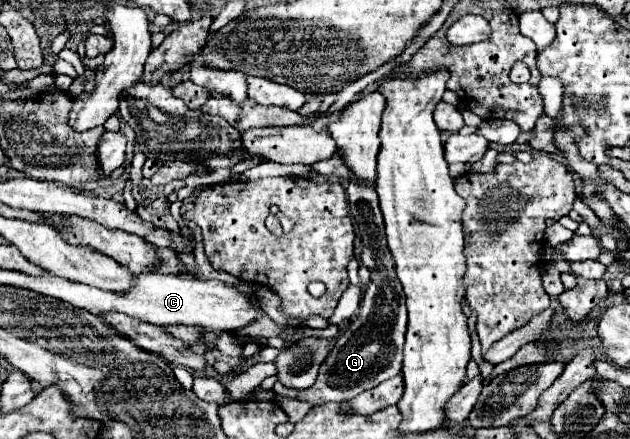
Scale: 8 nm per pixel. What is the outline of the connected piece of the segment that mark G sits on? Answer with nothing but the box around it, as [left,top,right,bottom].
[273,183,407,407]

